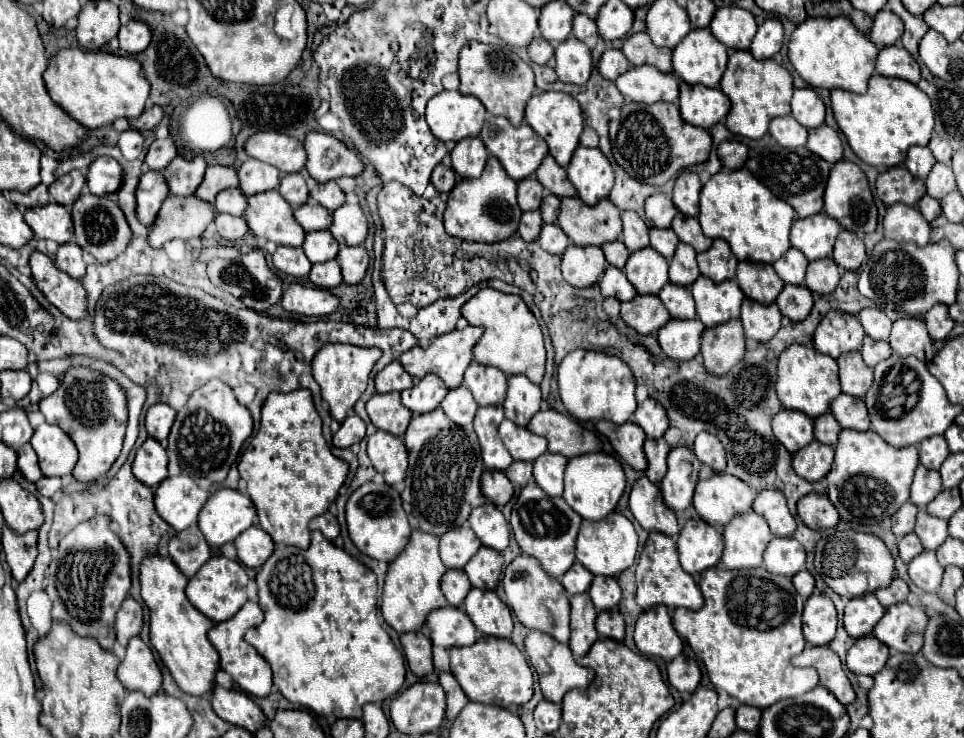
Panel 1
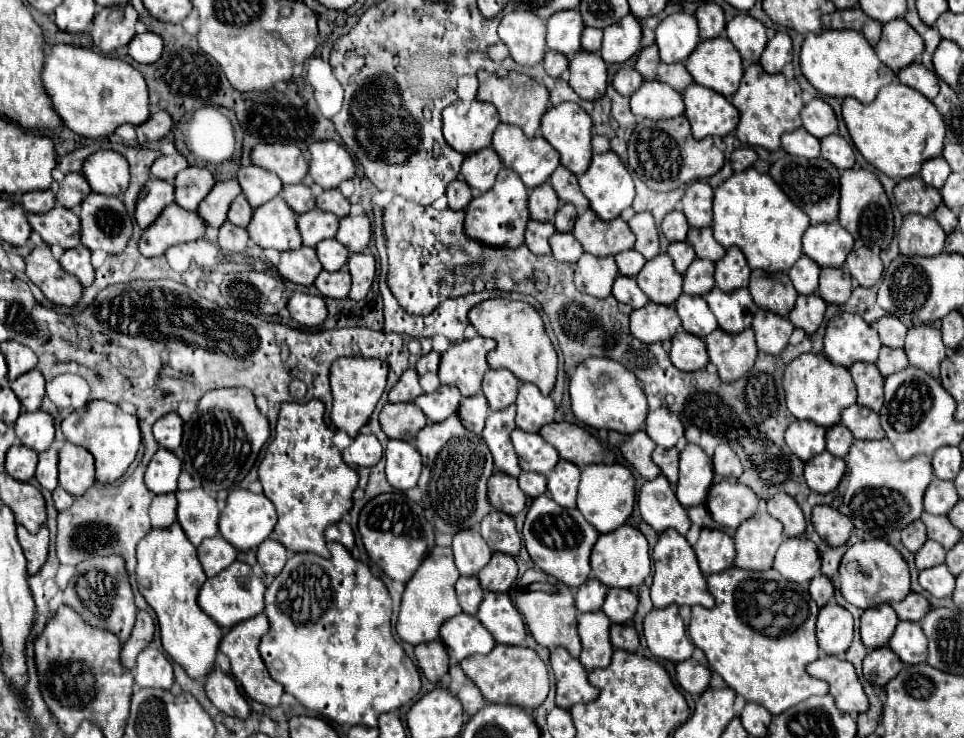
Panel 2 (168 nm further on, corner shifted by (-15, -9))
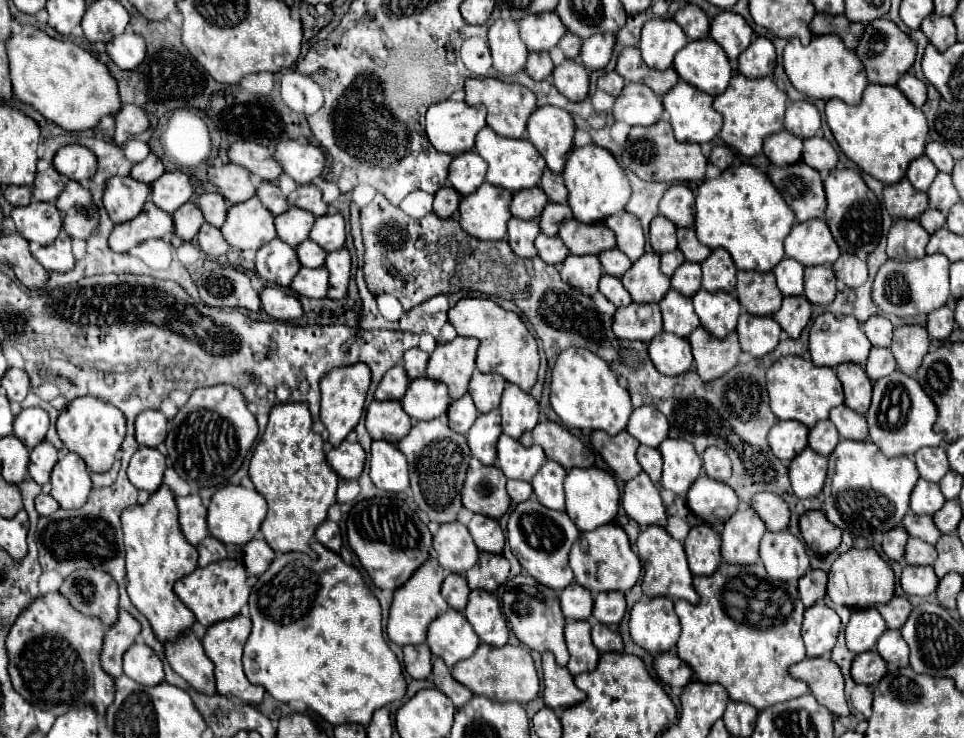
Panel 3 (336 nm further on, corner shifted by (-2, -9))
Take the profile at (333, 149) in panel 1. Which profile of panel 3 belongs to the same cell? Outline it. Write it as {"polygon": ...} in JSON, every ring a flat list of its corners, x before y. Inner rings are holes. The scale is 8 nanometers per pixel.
{"polygon":[[294,139,280,141,274,151,274,159,298,185,312,183,324,169,324,153,310,143,300,143]]}

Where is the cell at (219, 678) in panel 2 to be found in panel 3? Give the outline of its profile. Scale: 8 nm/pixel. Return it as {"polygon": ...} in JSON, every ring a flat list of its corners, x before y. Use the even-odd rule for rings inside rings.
{"polygon":[[192,629,186,637,182,637,182,641,174,641,174,645,164,643,164,649,168,663,180,677,184,677,200,693,216,693,214,665,206,657,202,643,196,639]]}

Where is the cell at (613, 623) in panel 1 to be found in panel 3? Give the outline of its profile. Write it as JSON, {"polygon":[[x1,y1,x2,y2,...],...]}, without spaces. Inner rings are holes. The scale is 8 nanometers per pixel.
{"polygon":[[594,623,592,625,592,643,600,653,608,653,608,651,622,651,622,637,612,631,608,625,602,623]]}

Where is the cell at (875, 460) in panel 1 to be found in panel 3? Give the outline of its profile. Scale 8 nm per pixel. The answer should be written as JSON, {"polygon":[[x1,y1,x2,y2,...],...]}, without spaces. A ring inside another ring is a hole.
{"polygon":[[842,439,834,449,836,475,832,493,824,501,824,515,852,537,870,537,894,529,908,511,910,493,918,481,918,469,910,457,888,459,872,441]]}

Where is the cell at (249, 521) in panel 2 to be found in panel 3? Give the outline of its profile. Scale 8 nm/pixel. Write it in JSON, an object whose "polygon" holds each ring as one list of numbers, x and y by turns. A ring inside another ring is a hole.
{"polygon":[[224,485,212,495,212,501,208,505,210,535,218,537,226,545,244,545,258,535,260,525,266,517,266,509,266,499,258,491,246,489,242,485]]}

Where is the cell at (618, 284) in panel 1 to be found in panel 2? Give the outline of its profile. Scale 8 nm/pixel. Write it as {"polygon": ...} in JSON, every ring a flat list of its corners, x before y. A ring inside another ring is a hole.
{"polygon":[[619,275,613,283,613,297,619,301,619,303,625,303,629,305,631,309,639,309,643,305,649,303,647,295,639,289,635,277,625,277,625,275]]}

